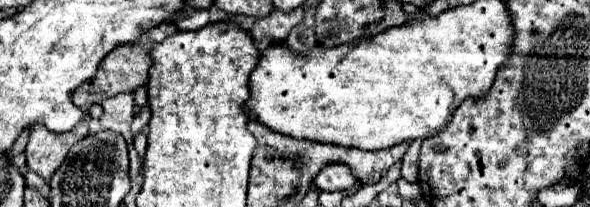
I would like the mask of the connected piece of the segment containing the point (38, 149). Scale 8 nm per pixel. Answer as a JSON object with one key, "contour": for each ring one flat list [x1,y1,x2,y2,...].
{"contour":[[82,119,76,129,68,133,52,133,46,127,34,125,30,129,28,145,24,149,26,165,30,171,38,173,44,181,50,181,54,171,66,159,70,147,88,135,88,119]]}

